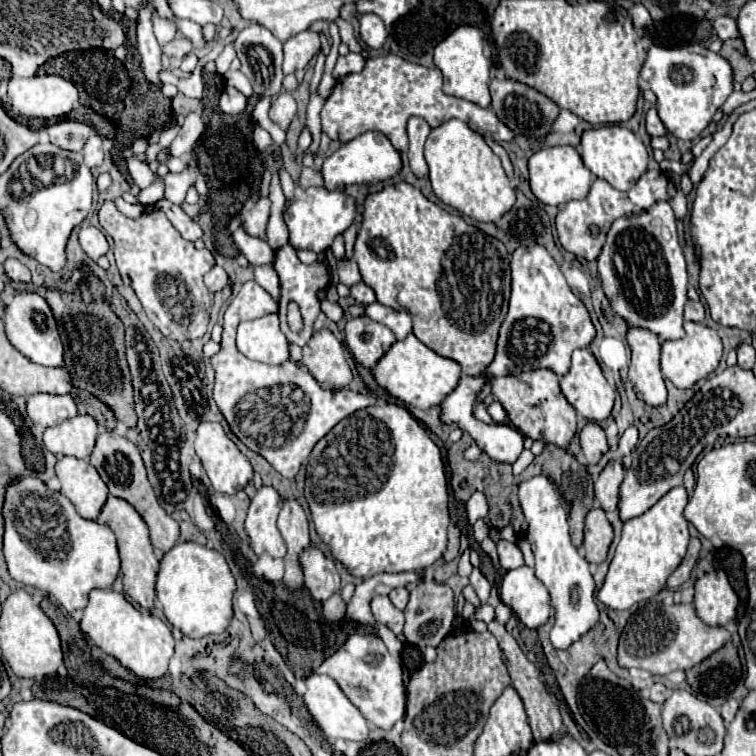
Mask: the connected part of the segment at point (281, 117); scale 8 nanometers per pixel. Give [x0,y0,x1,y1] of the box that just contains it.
[269,92,297,130]

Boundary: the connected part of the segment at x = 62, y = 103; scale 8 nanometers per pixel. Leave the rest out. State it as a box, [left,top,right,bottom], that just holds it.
[9,68,79,118]

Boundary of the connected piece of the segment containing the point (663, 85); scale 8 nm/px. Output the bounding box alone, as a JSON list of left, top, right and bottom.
[641,46,733,140]

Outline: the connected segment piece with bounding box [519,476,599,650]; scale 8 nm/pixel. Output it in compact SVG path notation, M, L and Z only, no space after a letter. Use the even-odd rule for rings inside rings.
M535 476L519 484L519 502L529 524L527 538L535 554L535 576L547 586L551 604L555 606L555 624L551 628L551 642L555 648L565 650L581 634L593 628L599 620L597 604L593 602L595 582L589 572L589 562L579 554L569 536L567 510L561 504L561 496L545 476Z

